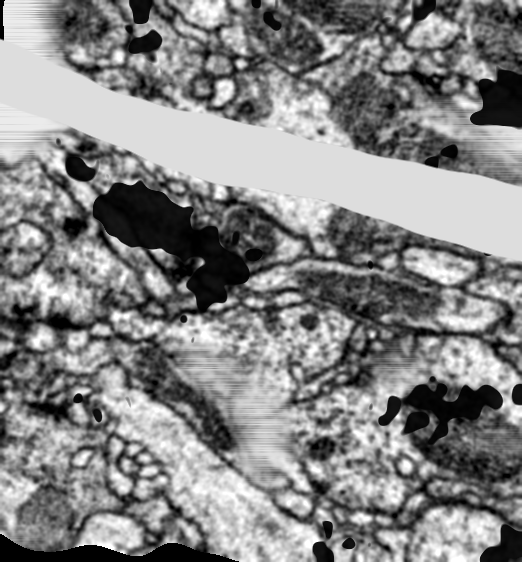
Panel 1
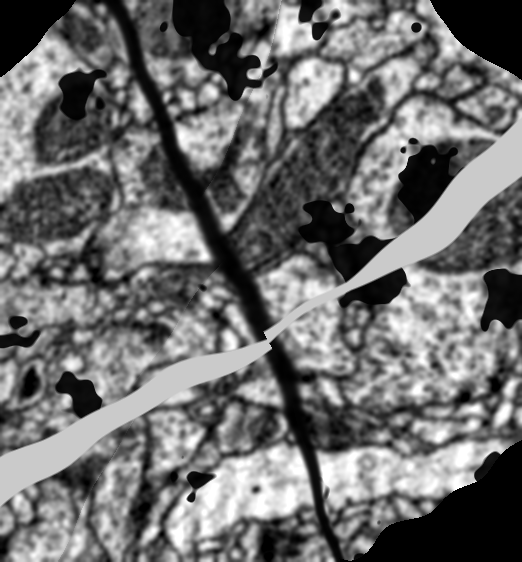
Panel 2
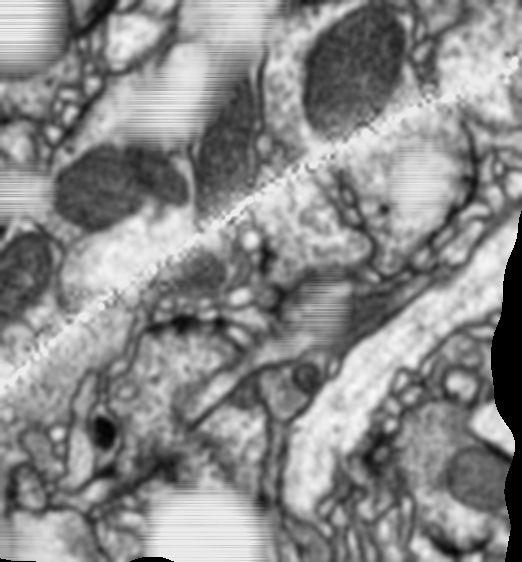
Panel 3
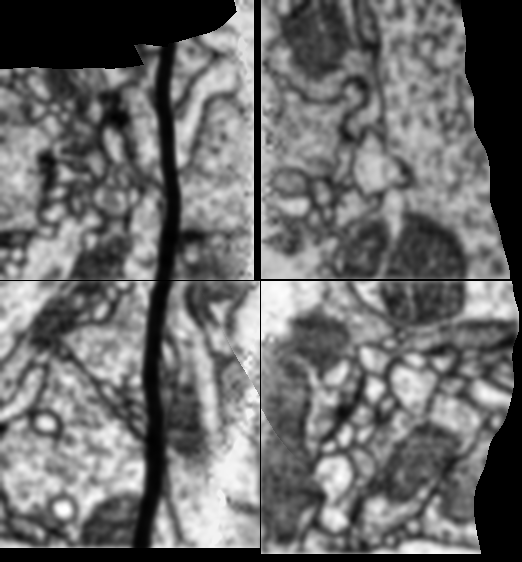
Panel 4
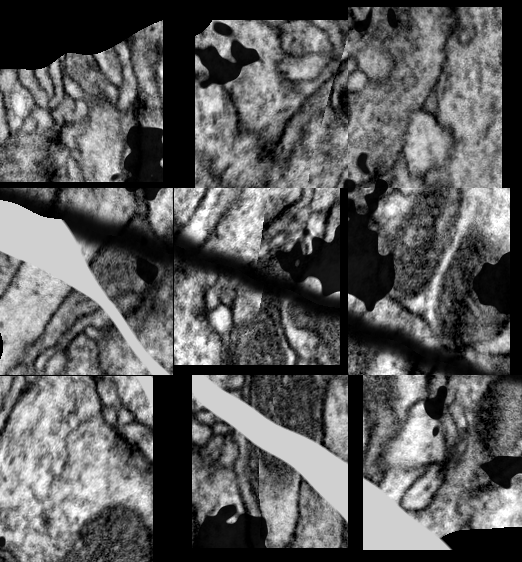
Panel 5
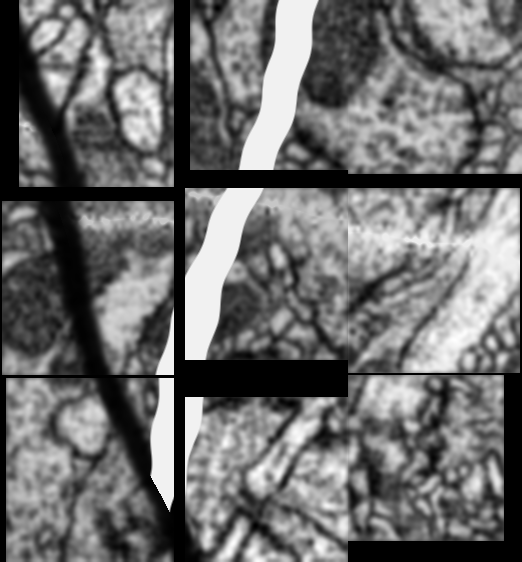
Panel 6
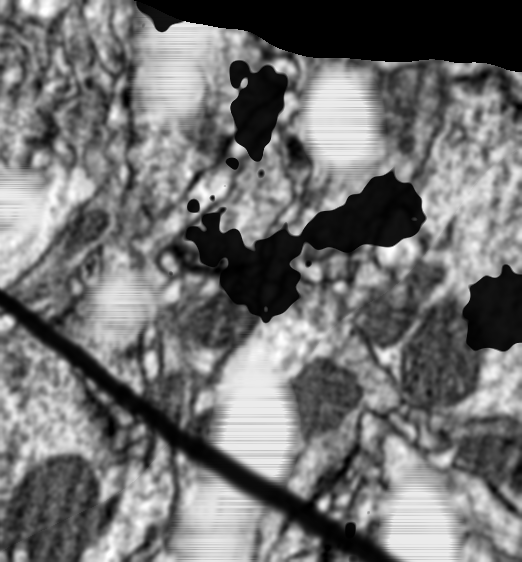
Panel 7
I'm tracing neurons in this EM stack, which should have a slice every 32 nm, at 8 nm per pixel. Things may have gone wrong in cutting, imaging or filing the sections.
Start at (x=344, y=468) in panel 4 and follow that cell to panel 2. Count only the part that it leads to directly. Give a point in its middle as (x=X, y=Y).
(x=287, y=30)

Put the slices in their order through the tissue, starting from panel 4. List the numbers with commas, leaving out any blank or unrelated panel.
4, 1, 7, 6, 5, 3, 2

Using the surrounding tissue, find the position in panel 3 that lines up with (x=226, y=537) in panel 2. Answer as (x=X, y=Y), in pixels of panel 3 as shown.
(x=340, y=485)

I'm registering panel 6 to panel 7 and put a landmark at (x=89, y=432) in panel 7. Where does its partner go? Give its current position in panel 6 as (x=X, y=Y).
(x=324, y=129)

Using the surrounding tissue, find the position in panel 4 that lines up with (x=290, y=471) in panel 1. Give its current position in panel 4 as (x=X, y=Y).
(x=17, y=398)

